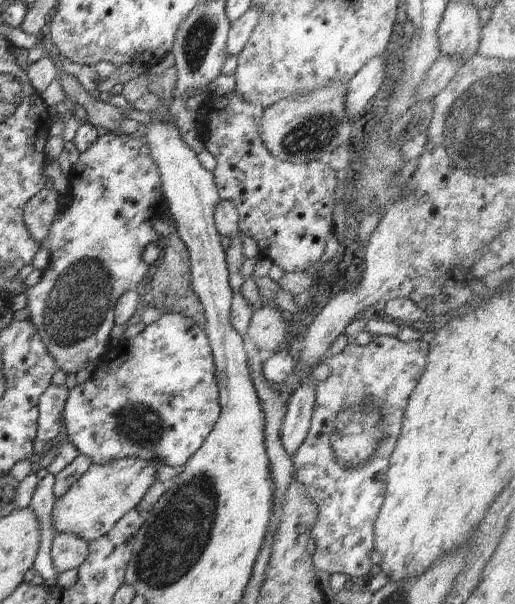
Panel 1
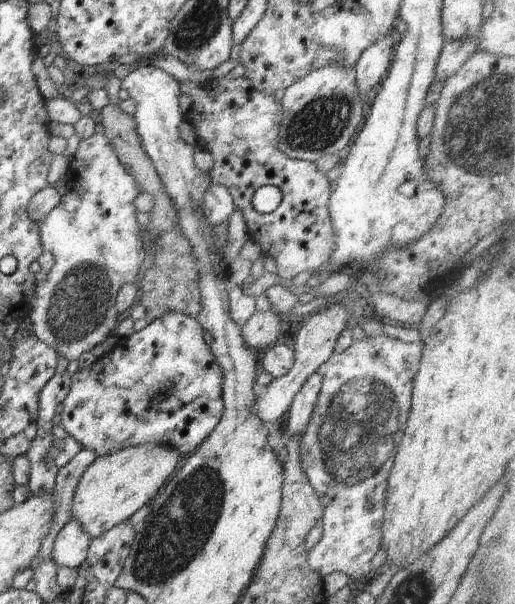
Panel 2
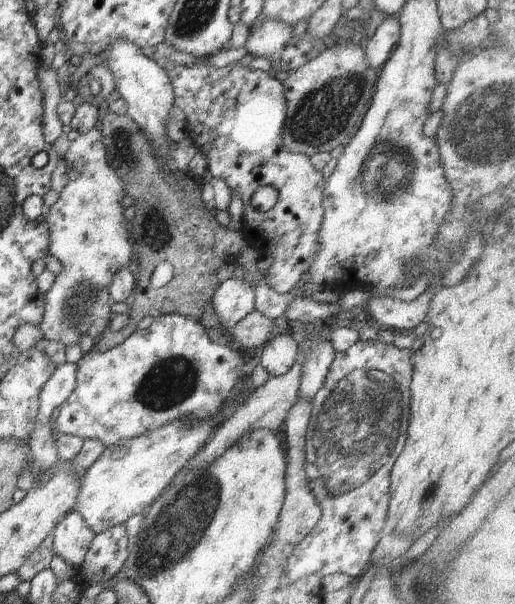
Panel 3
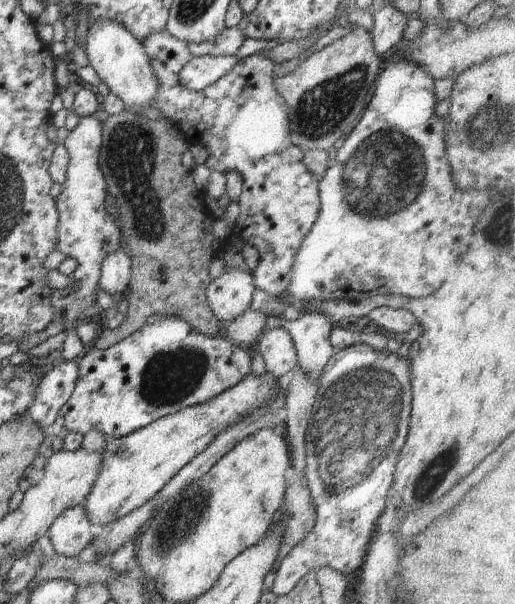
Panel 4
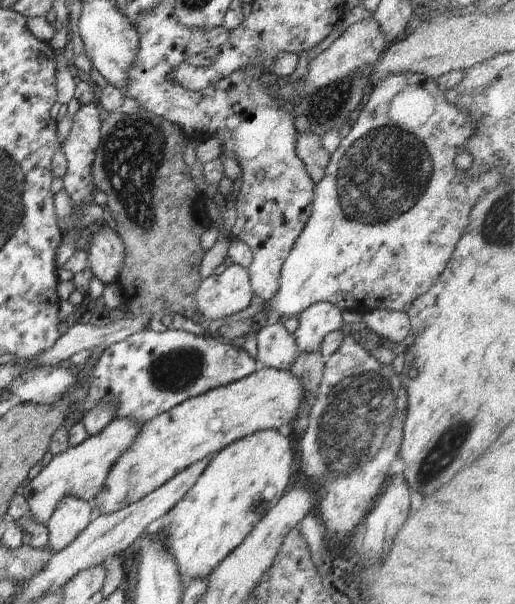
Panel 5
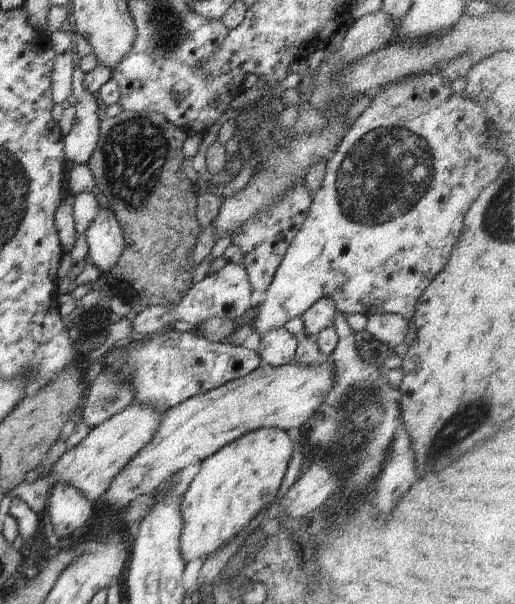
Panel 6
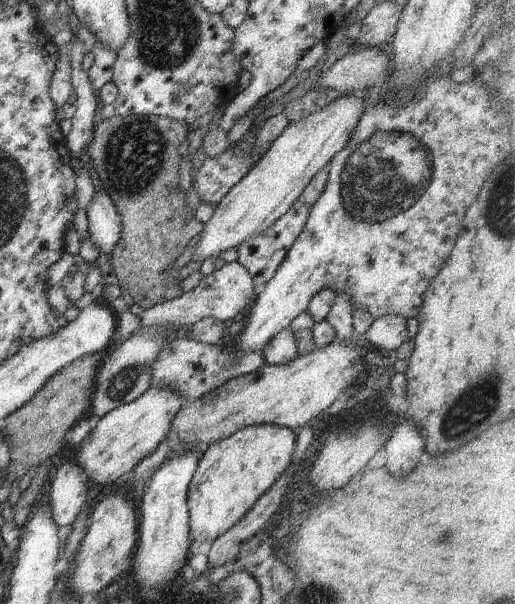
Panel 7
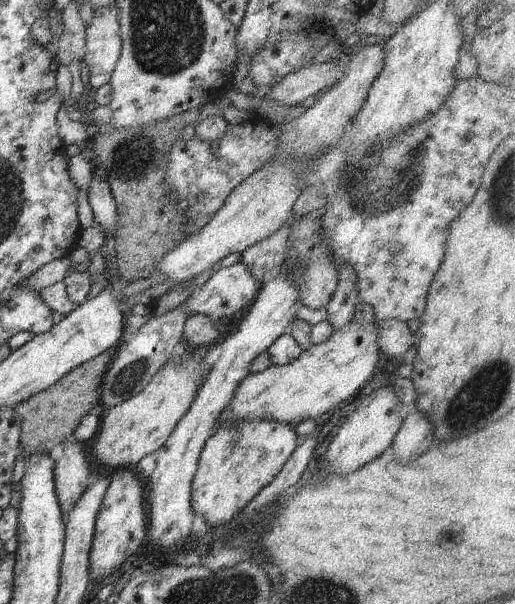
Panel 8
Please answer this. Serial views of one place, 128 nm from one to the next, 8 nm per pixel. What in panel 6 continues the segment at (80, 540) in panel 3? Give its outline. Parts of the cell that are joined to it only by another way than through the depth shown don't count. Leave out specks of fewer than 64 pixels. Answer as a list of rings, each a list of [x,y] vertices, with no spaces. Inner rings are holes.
[[[62,482],[56,484],[48,499],[48,518],[54,531],[54,539],[69,536],[84,526],[92,516],[92,503],[74,486]]]

